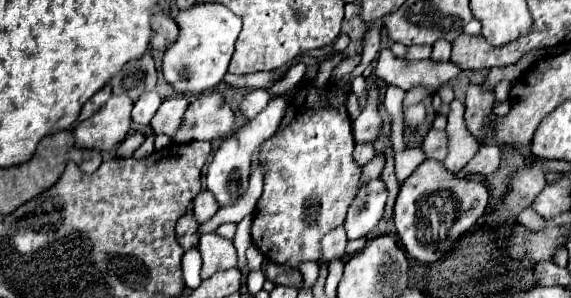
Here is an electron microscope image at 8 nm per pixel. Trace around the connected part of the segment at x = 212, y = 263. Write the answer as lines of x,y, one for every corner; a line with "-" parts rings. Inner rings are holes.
202,234
198,242
202,254
202,280
210,278
218,270
228,270
236,266
236,248
232,240
226,240
218,234

